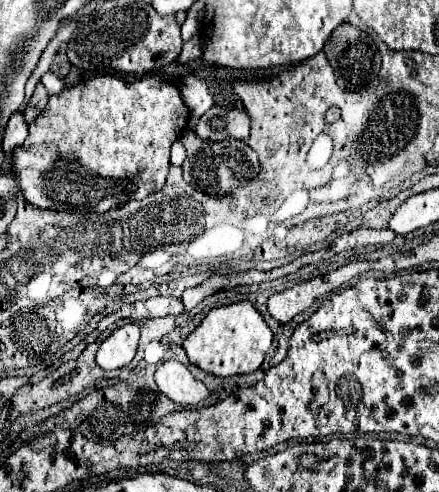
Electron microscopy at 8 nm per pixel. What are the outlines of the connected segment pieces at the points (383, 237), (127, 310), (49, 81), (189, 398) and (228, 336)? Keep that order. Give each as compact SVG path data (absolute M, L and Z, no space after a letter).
M359 228L359 230L353 230L353 232L337 238L335 244L331 246L331 250L333 250L333 254L339 254L339 252L363 248L363 246L387 246L393 242L393 238L395 238L395 234L391 230Z
M157 296L157 298L149 298L145 302L135 302L129 306L123 306L119 312L105 316L103 322L99 324L99 328L109 326L121 318L129 318L129 320L141 320L141 318L161 318L161 316L179 316L183 312L183 302L177 298L167 298L167 296Z
M47 72L47 74L41 78L41 82L43 82L43 86L47 88L49 94L59 94L59 92L65 88L65 82L63 82L59 76L51 74L51 72Z
M177 360L163 362L155 372L155 382L165 396L183 406L197 406L207 398L205 384L195 380L193 374Z
M237 302L231 306L213 308L203 322L187 336L183 348L191 360L191 364L215 376L239 376L255 372L271 348L273 332L261 318L261 314L253 308L251 302Z

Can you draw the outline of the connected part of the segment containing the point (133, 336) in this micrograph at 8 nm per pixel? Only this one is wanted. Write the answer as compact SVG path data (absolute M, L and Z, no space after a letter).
M125 324L115 332L111 332L111 336L105 338L99 346L97 364L103 370L117 370L127 366L137 352L139 334L141 330L137 324Z

